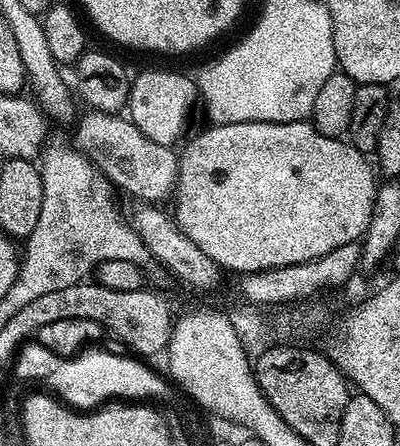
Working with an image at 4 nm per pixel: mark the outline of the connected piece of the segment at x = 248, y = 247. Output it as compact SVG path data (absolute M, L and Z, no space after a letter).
M307 119L302 121L242 121L228 125L212 124L210 128L204 133L197 134L191 142L188 140L182 146L182 148L184 147L183 153L181 149L178 154L179 175L175 179L173 190L173 202L175 201L173 216L181 232L189 239L193 239L193 243L205 255L209 255L209 259L220 270L232 269L233 272L239 273L238 275L246 275L260 273L266 269L315 261L318 257L329 255L329 251L333 251L337 247L345 247L345 243L358 242L366 234L371 212L375 206L376 174L373 172L372 162L364 153L354 149L350 140L325 135Z

